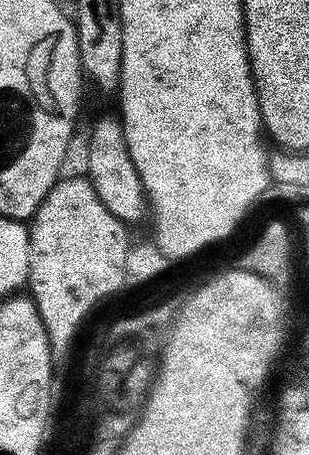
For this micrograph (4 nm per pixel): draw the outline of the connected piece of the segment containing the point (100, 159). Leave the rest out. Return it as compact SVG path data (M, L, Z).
M119 117L104 118L92 130L92 143L88 146L88 171L86 177L98 192L98 200L106 204L113 216L118 216L125 226L135 228L143 218L150 214L148 194L144 191L142 176L138 176L138 168L130 156L130 148L126 144L124 128Z

